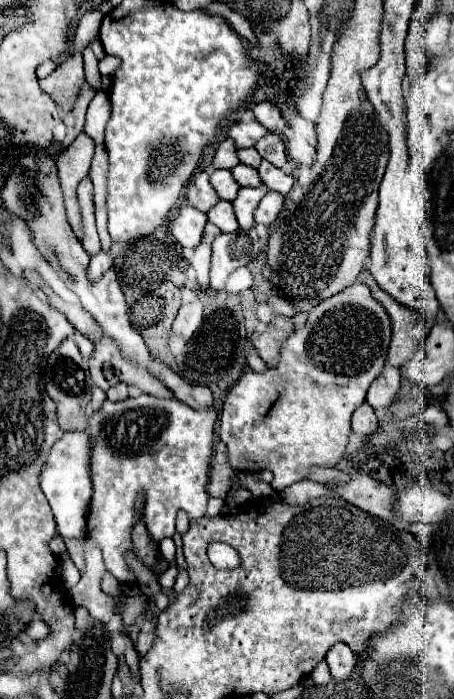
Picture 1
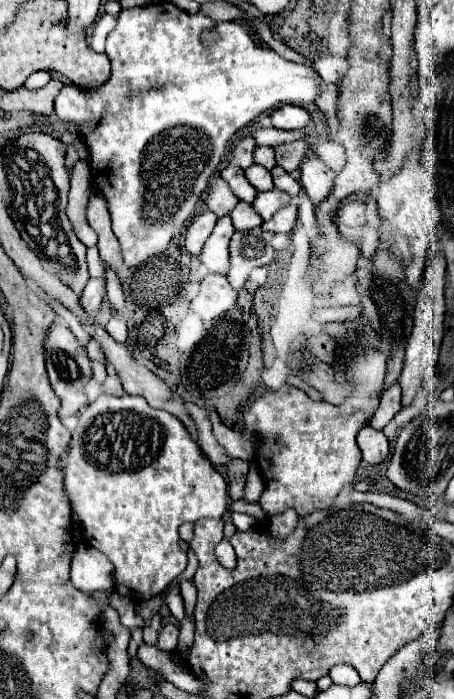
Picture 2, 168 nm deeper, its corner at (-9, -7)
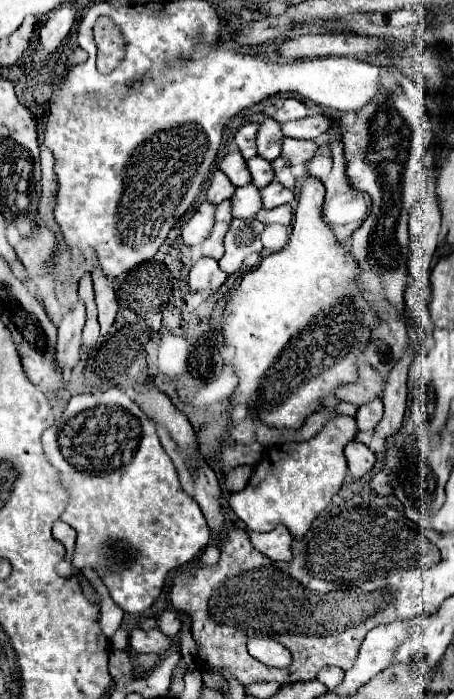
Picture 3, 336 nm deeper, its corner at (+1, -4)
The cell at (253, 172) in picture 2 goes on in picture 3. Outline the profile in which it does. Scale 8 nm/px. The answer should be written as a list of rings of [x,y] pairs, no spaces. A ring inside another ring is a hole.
[[[252,157],[252,159],[246,161],[246,165],[248,165],[248,171],[250,171],[250,175],[252,175],[252,183],[254,183],[258,189],[262,189],[262,187],[266,187],[268,183],[272,183],[274,173],[272,173],[272,167],[270,167],[270,163],[268,163],[266,159],[262,159],[262,157]]]

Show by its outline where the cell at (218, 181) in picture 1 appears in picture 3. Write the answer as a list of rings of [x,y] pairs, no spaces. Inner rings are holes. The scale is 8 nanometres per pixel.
[[[228,153],[220,163],[218,169],[222,173],[226,173],[226,177],[234,183],[234,187],[242,187],[250,183],[250,171],[246,169],[246,161],[242,159],[242,155],[236,153]]]

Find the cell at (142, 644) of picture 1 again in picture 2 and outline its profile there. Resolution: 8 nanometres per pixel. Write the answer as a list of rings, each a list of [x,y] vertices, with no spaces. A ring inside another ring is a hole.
[[[166,624],[160,632],[160,638],[158,638],[158,648],[160,650],[166,650],[166,652],[174,652],[176,650],[176,644],[178,644],[178,626],[172,626],[172,624]]]

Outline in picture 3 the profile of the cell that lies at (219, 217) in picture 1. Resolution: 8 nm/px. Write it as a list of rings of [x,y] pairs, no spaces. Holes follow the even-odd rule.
[[[252,183],[238,187],[230,201],[232,201],[232,217],[234,219],[252,219],[262,209],[260,191]]]

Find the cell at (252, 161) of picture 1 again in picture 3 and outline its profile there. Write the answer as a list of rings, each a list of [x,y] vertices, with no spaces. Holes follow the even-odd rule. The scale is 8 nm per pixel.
[[[264,119],[256,135],[258,155],[266,161],[274,161],[282,151],[282,139],[284,135],[280,131],[280,123],[276,123],[274,119]]]

